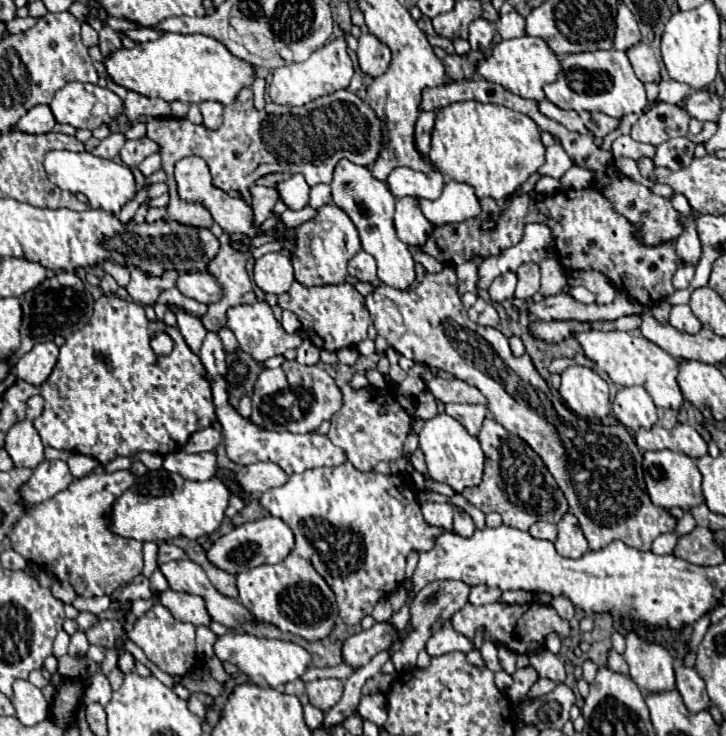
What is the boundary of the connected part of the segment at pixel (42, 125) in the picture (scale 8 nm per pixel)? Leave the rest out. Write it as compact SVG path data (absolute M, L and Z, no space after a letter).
M34 106L20 118L16 128L26 134L48 134L54 128L54 124L56 120L48 106Z

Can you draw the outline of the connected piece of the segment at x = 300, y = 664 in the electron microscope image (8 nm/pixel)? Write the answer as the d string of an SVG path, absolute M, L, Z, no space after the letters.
M226 632L224 636L216 638L214 644L214 654L222 662L230 662L238 666L240 672L244 672L250 680L262 678L268 686L280 690L282 684L292 682L304 674L304 670L310 666L310 654L292 642L282 642L282 640L266 640L266 638L256 638L246 632Z

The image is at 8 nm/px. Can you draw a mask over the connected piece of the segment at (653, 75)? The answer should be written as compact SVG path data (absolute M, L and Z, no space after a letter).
M640 42L638 46L632 46L628 52L630 64L638 76L638 80L646 82L660 82L660 64L652 52L650 46L646 46L644 42Z

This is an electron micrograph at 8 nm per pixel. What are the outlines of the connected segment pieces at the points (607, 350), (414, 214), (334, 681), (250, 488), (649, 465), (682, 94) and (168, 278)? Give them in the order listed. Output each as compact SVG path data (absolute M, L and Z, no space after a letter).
M590 330L590 332L578 334L576 340L580 342L584 354L594 364L598 364L598 368L602 368L614 384L618 384L618 386L636 386L636 384L644 386L658 408L680 410L680 406L684 404L684 396L682 396L678 380L676 380L678 378L678 360L672 358L666 350L662 350L654 342L646 340L640 332Z
M398 198L396 200L396 216L394 216L398 238L408 246L422 246L430 236L432 224L422 214L416 198Z
M322 678L306 684L306 694L310 698L310 704L320 708L322 712L328 712L340 698L342 698L344 684L338 678Z
M256 462L250 466L242 466L236 472L238 484L248 494L262 494L268 488L282 486L282 482L286 482L286 478L288 478L288 474L274 462Z
M672 450L644 452L642 470L644 470L646 490L648 490L654 506L660 506L660 508L666 508L666 510L672 508L672 506L678 506L678 508L688 510L688 508L694 508L694 506L704 502L702 488L700 488L702 476L696 468L696 462L690 456L678 454L678 452L672 452Z
M662 80L660 82L660 92L658 92L658 98L654 104L658 102L668 102L668 104L676 104L680 102L682 98L686 98L688 94L692 92L692 88L688 84L682 84L682 82L674 82L674 80Z
M132 270L132 280L126 286L128 294L132 296L134 302L138 304L154 304L160 296L162 290L172 288L176 284L178 274L174 274L172 270L166 270L166 274L162 274L162 278L150 278L146 274L142 274L142 270Z

